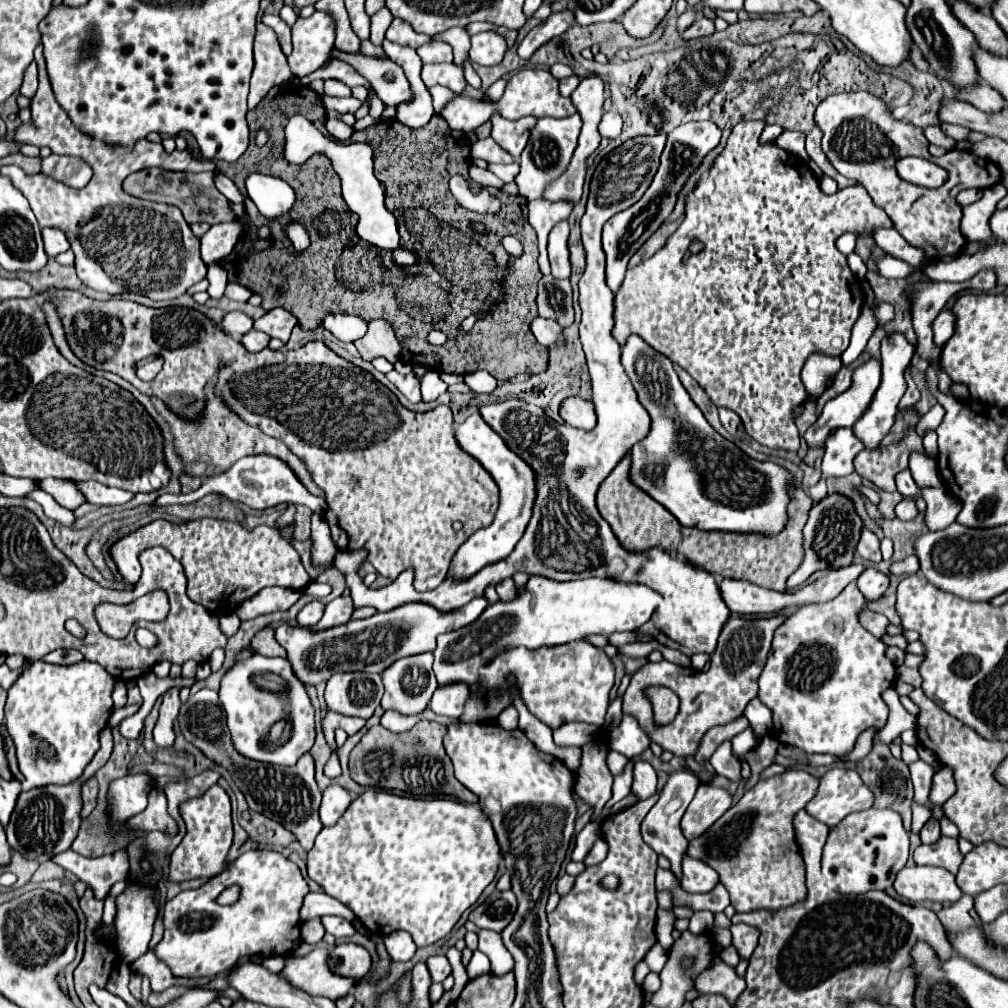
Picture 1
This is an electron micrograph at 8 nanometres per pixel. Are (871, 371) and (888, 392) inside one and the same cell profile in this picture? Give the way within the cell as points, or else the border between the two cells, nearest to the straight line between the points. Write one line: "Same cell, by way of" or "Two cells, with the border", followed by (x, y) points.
Two cells, with the border (853, 428), (857, 419), (860, 419), (861, 415), (869, 408), (875, 396), (875, 391), (879, 388), (882, 379), (882, 365), (880, 361)

